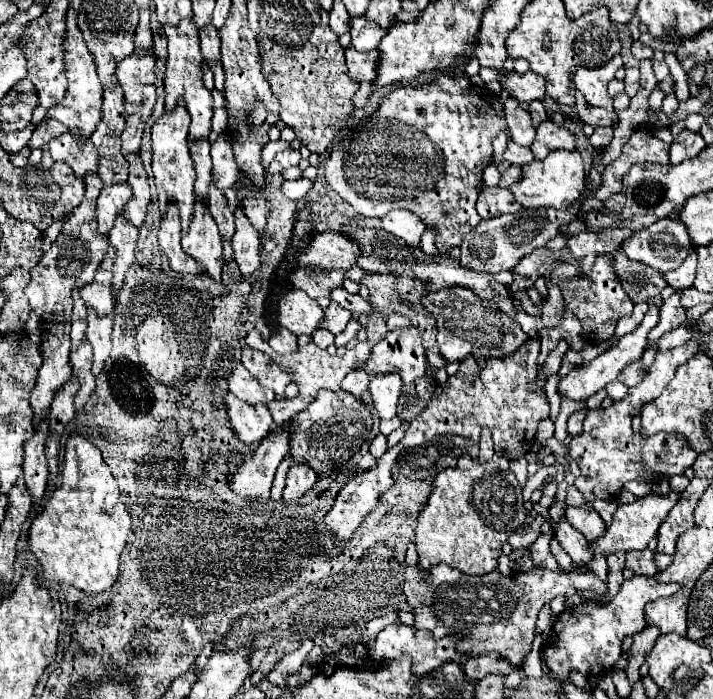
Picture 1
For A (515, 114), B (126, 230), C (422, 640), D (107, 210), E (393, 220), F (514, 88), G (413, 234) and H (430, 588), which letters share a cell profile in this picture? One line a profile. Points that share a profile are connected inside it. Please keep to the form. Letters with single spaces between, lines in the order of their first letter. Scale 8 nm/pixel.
A
B
C
D
E G
F
H

